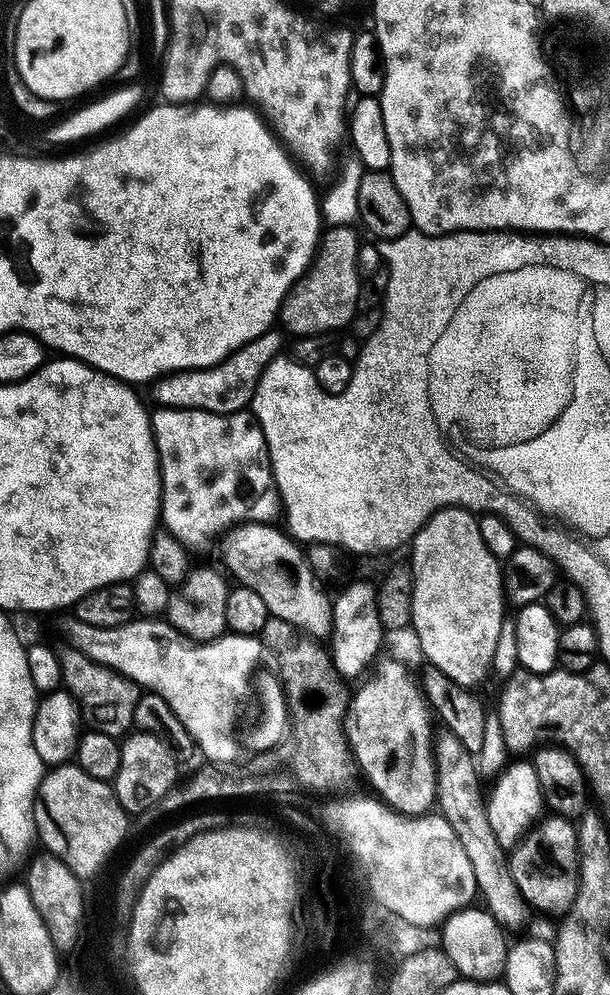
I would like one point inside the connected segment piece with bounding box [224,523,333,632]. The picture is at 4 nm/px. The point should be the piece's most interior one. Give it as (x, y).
(273, 565)

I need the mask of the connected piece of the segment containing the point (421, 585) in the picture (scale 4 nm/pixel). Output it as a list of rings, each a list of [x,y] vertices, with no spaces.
[[[444,508],[423,524],[418,534],[410,541],[412,548],[412,623],[416,640],[424,651],[427,663],[442,670],[456,684],[464,687],[476,686],[486,672],[493,667],[495,647],[499,630],[506,617],[506,597],[502,579],[501,561],[484,542],[480,533],[479,519],[464,508]]]

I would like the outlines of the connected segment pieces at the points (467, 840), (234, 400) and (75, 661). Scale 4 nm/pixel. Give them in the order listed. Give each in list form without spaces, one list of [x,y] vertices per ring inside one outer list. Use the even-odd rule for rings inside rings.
[[[444,730],[441,733],[440,745],[437,743],[434,748],[436,804],[439,815],[444,816],[446,822],[453,827],[459,842],[462,842],[462,847],[466,850],[479,888],[479,899],[484,899],[483,907],[499,922],[501,928],[520,928],[527,922],[530,909],[510,874],[506,848],[504,852],[500,845],[501,837],[494,830],[490,830],[486,796],[485,793],[480,793],[482,779],[476,772],[473,753],[468,752],[466,746],[462,746],[462,742],[453,732]]]
[[[271,328],[214,367],[171,372],[159,377],[152,386],[154,404],[161,408],[206,410],[208,413],[243,411],[252,401],[265,366],[283,351],[283,338],[279,329]]]
[[[61,647],[58,655],[62,666],[63,687],[79,704],[83,723],[89,729],[102,734],[123,737],[133,727],[132,719],[136,704],[142,695],[141,689],[113,668],[107,668],[86,658],[86,654],[82,654],[74,647]]]

